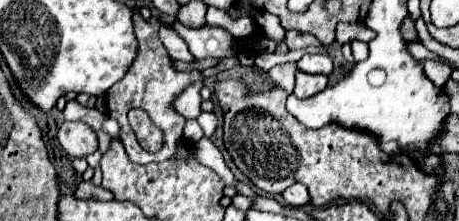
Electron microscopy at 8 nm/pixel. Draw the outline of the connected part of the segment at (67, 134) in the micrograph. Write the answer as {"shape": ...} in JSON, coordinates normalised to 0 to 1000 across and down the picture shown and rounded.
{"shape":[[[144,548],[126,584],[126,638],[153,710],[187,710],[214,674],[209,602],[179,548]]]}

